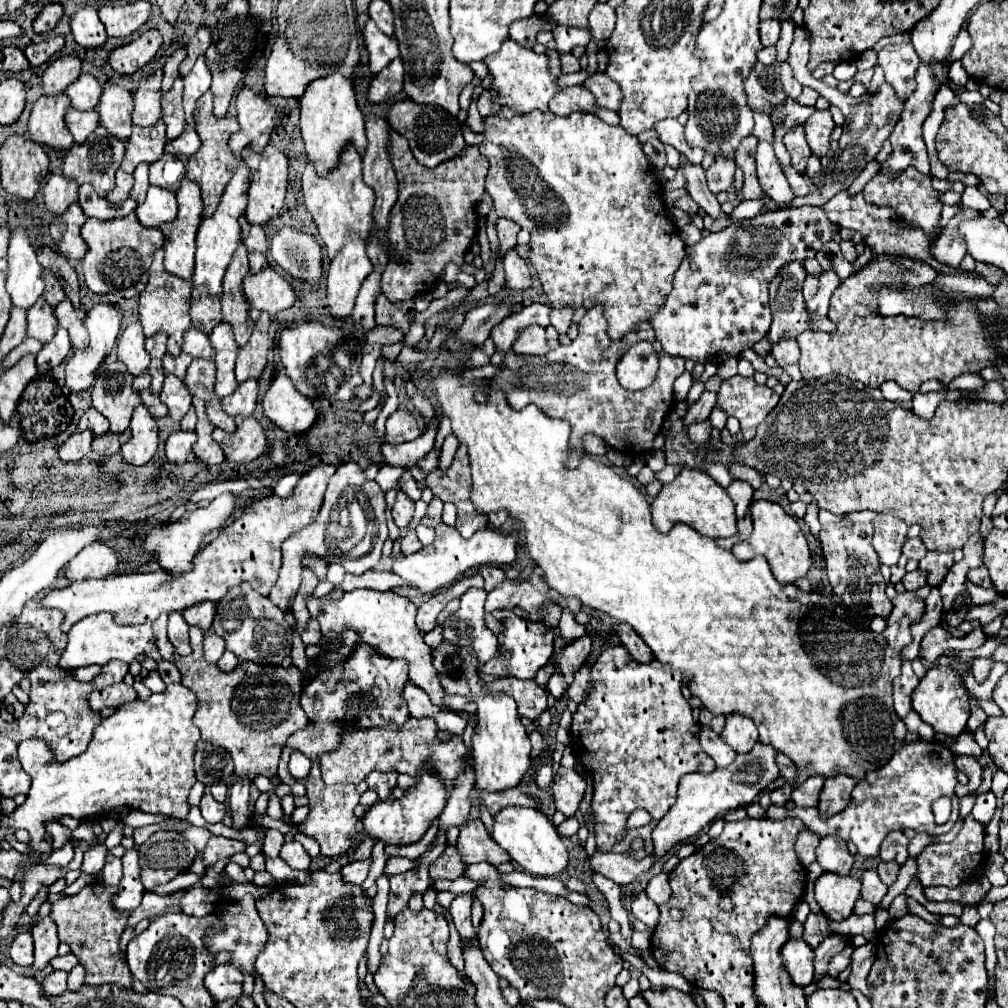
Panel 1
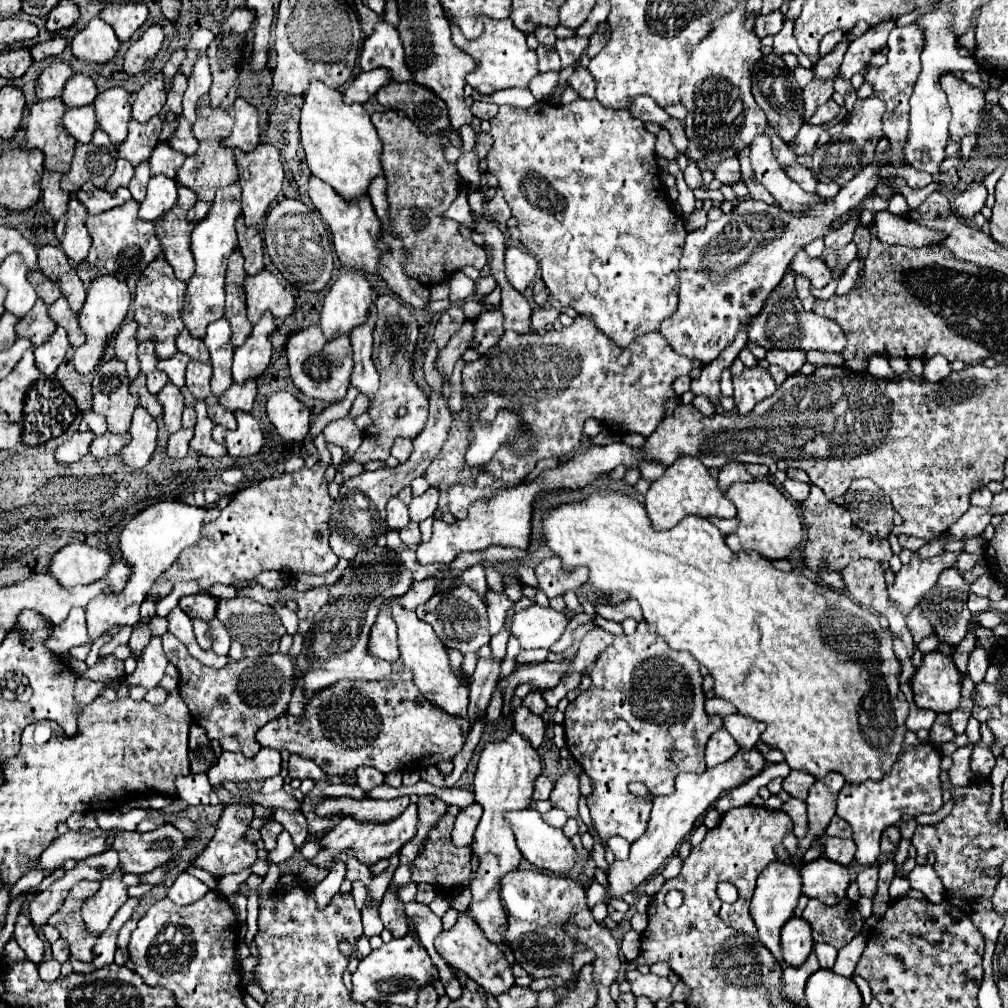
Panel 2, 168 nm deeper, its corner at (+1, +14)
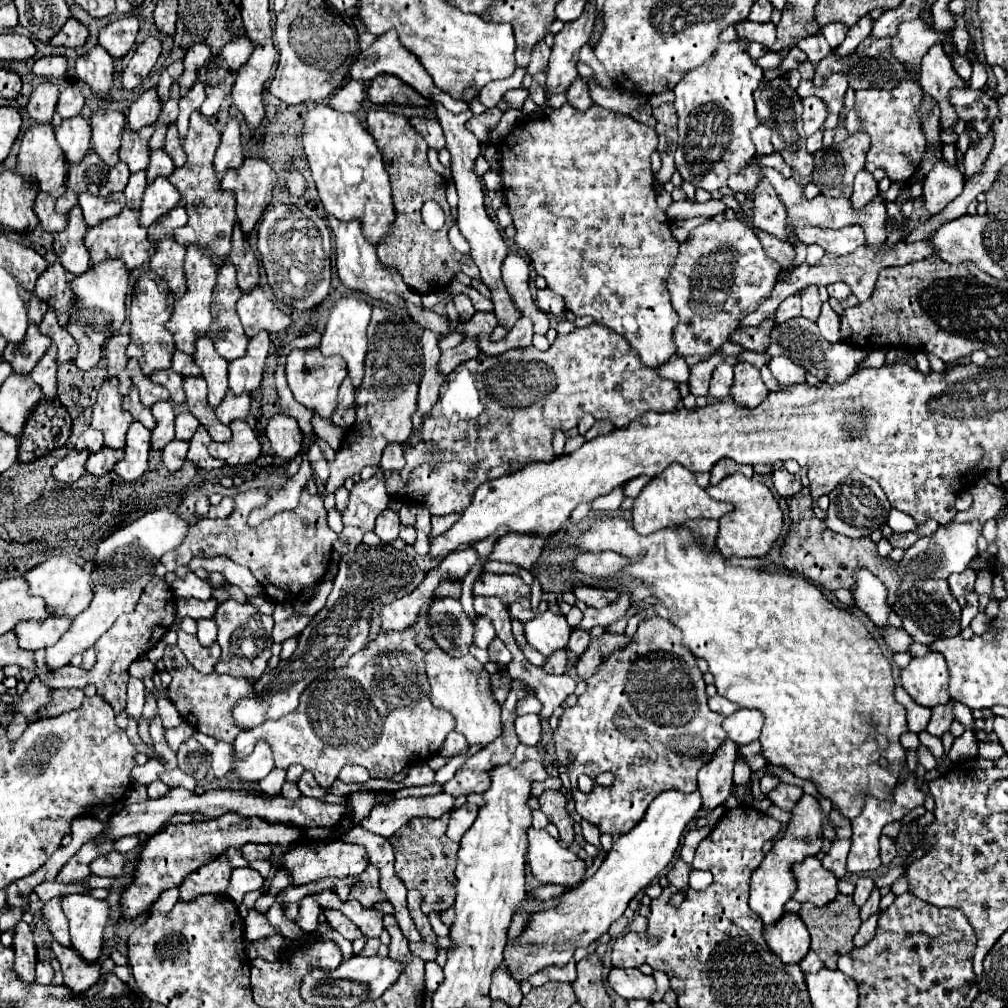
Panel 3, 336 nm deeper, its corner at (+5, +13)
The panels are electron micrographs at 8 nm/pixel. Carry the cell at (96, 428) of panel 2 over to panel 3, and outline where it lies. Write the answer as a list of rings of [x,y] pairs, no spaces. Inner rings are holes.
[[[88,427],[82,435],[80,435],[80,439],[78,439],[78,449],[88,449],[88,451],[98,451],[104,443],[102,443],[104,439],[102,439],[102,433],[98,431],[98,429],[94,429],[94,427]]]

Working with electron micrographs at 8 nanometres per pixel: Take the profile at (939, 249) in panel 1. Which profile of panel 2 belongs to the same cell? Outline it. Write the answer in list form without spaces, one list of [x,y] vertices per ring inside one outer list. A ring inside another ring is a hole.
[[[976,172],[974,180],[968,184],[968,188],[956,198],[956,210],[964,220],[972,220],[974,214],[980,212],[986,202],[986,186],[982,184],[984,176],[986,174]]]

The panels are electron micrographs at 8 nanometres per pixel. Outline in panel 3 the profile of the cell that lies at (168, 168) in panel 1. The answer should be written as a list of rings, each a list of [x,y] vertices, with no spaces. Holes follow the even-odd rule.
[[[164,149],[150,153],[150,165],[146,169],[148,183],[152,183],[156,177],[168,177],[174,171],[174,161],[168,157]]]

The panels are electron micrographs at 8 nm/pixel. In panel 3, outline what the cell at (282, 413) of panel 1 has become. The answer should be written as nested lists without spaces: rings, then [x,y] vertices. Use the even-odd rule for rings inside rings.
[[[276,413],[266,425],[266,437],[276,455],[282,459],[292,459],[302,449],[302,429],[294,417]]]

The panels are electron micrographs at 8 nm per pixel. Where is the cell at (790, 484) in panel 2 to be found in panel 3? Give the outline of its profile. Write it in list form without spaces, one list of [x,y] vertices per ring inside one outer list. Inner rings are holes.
[[[784,469],[774,471],[772,473],[772,481],[774,481],[774,487],[776,487],[780,497],[792,497],[792,495],[796,495],[802,489],[800,477],[798,475],[790,475]]]

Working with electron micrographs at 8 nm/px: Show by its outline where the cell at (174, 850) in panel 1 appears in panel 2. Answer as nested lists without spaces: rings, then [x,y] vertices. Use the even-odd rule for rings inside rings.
[[[170,824],[154,832],[116,832],[112,850],[120,856],[120,868],[128,874],[146,874],[156,866],[166,864],[182,846],[184,834]]]

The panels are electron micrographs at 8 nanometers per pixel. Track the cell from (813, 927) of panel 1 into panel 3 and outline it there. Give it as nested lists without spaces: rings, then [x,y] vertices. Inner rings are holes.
[[[838,895],[832,903],[824,907],[816,907],[812,903],[802,903],[802,909],[798,911],[800,919],[806,923],[810,937],[812,937],[812,951],[818,953],[818,957],[824,961],[828,969],[836,969],[836,963],[842,955],[850,953],[854,949],[852,937],[856,935],[862,919],[860,919],[860,909],[854,905],[850,895]]]

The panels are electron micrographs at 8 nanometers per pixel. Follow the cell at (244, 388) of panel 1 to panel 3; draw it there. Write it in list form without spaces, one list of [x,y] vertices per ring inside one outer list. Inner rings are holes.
[[[228,391],[226,397],[222,399],[222,403],[214,411],[216,411],[216,417],[224,425],[230,425],[234,419],[246,419],[248,409],[250,409],[250,395],[248,393],[236,395],[236,393]]]

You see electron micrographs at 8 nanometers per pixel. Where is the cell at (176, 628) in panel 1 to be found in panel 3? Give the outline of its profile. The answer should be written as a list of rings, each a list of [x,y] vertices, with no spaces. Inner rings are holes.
[[[178,617],[174,619],[170,629],[176,631],[176,635],[178,635],[178,643],[176,645],[182,649],[182,653],[186,655],[190,665],[194,665],[194,669],[200,671],[200,673],[212,673],[216,663],[218,663],[218,659],[220,659],[220,645],[214,643],[212,647],[202,647],[194,635],[188,635],[188,633],[184,633],[180,629]]]

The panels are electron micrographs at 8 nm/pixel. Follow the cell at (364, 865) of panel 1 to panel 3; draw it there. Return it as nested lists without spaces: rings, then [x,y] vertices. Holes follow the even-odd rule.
[[[306,897],[300,901],[300,913],[296,917],[296,923],[300,925],[300,929],[304,929],[306,933],[312,933],[318,925],[318,915],[320,915],[322,907],[316,901],[316,897]]]

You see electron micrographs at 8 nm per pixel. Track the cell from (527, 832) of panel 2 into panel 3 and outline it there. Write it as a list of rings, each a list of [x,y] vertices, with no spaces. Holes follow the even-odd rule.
[[[528,829],[528,865],[532,875],[542,883],[578,885],[584,877],[584,861],[562,847],[546,829]]]

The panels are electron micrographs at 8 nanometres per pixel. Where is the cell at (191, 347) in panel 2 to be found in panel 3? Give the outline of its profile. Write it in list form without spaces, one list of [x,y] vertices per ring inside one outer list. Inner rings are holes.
[[[174,351],[174,357],[172,357],[172,369],[180,375],[200,375],[200,367],[196,365],[194,361],[194,355],[188,355],[188,353],[182,353],[182,351]]]

